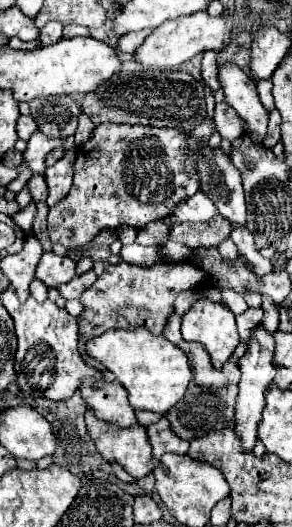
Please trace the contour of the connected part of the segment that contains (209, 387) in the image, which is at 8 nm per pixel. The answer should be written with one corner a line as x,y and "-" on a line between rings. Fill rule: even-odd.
180,341
178,347
182,347
190,359
192,381
188,385
184,399
178,401
178,405
174,405
166,417
170,419
170,427
176,435
180,435
182,439
194,439
194,437
202,437
202,433
208,433
210,429
222,429
222,425
234,419
240,369
238,365
230,365
230,363
226,363
222,369
214,369
208,351
200,343

